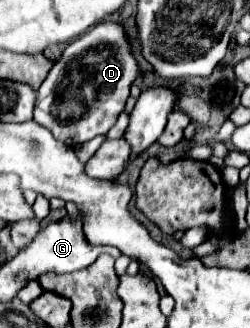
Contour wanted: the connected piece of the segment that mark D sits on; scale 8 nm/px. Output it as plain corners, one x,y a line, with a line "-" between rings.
101,21
63,49
47,79
37,89
33,121
47,127
65,145
91,141
115,125
137,77
139,65
131,53
125,27
121,23

